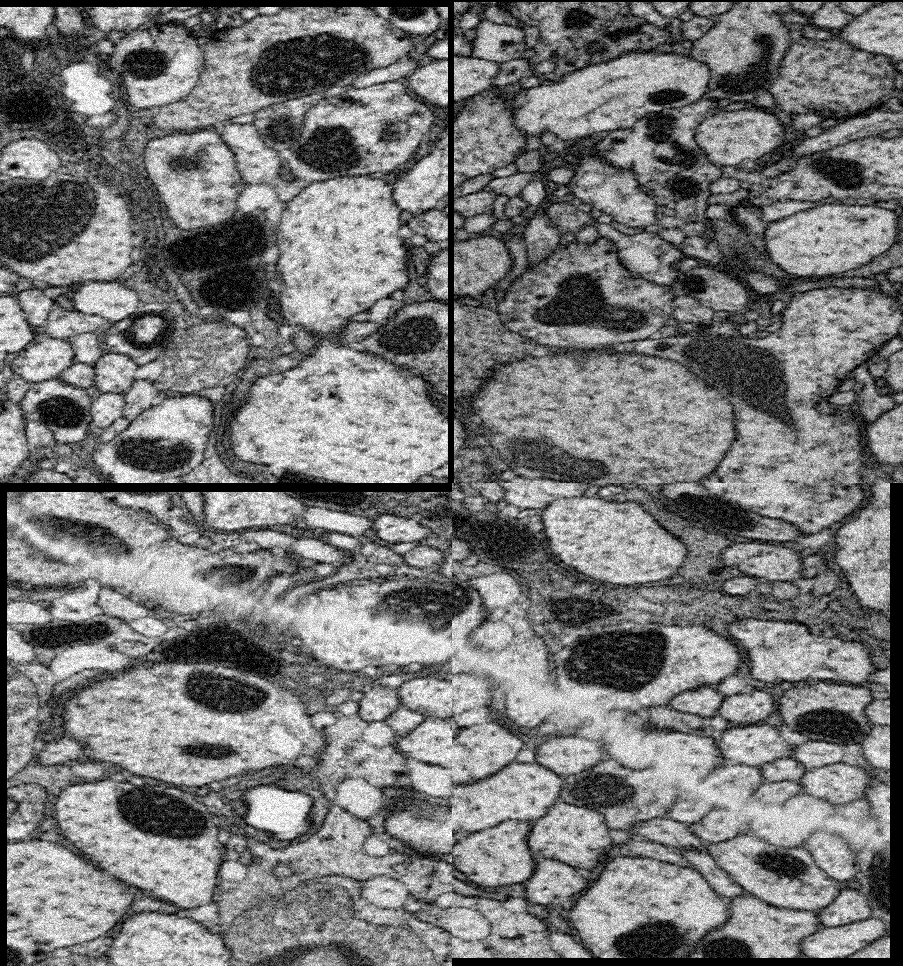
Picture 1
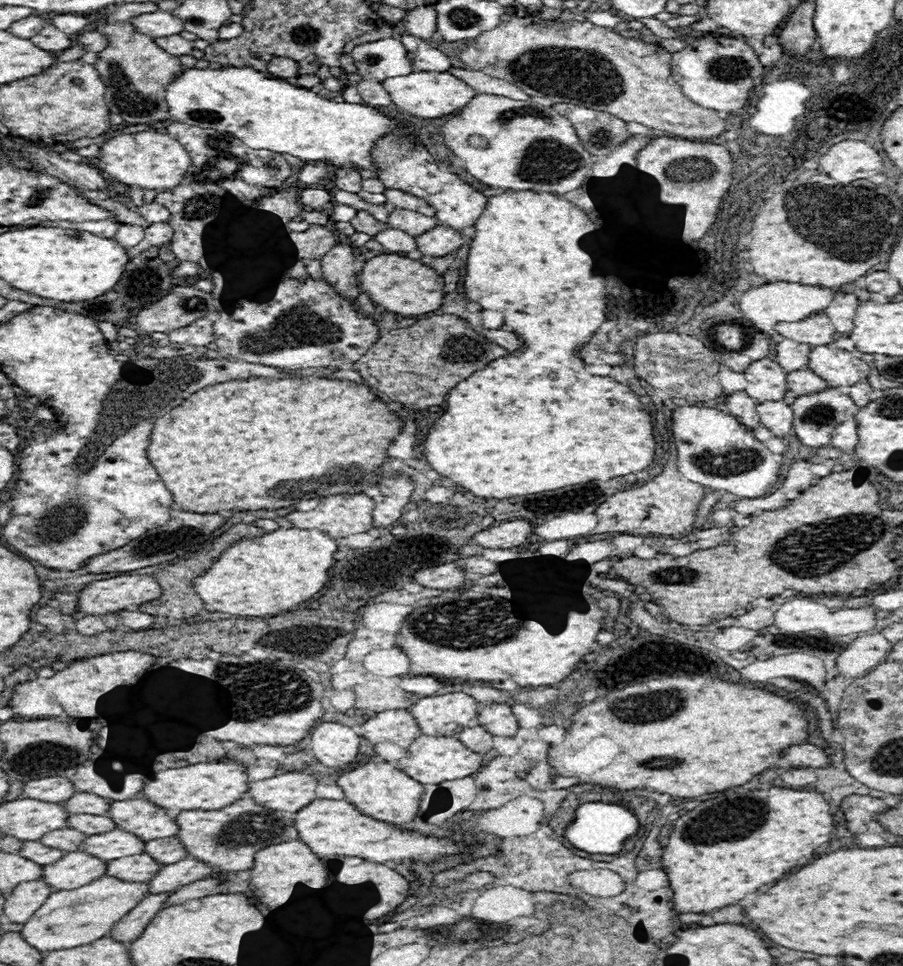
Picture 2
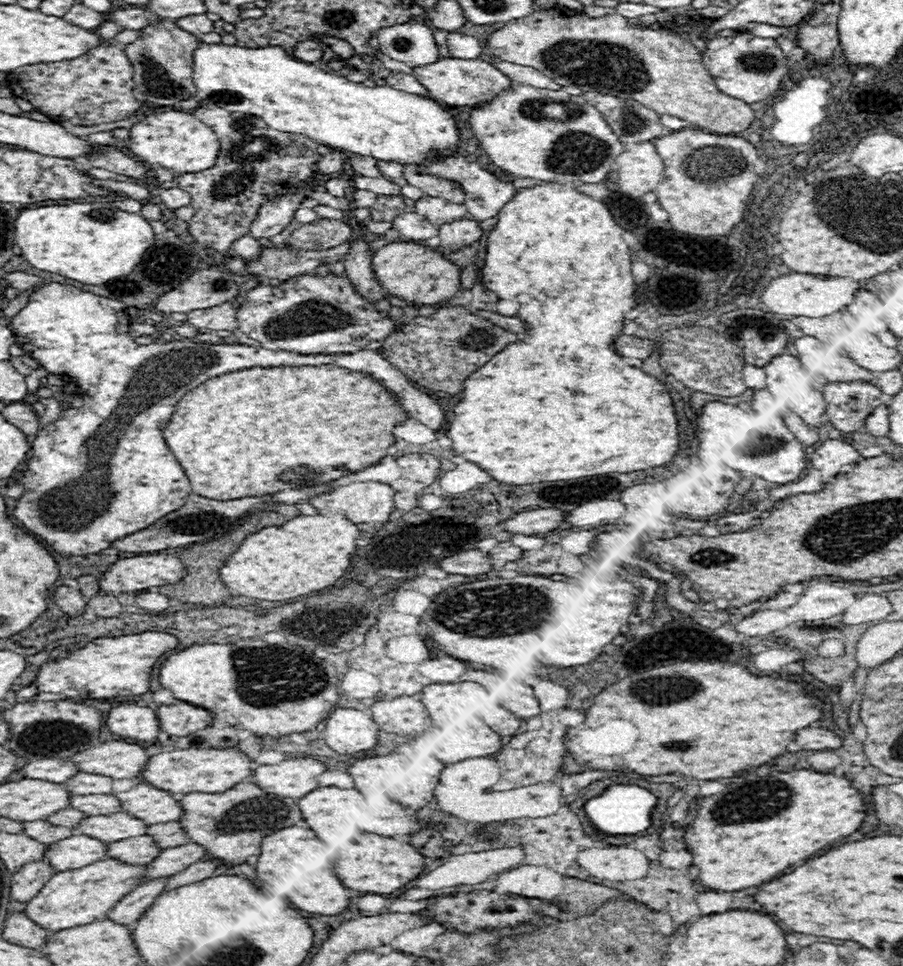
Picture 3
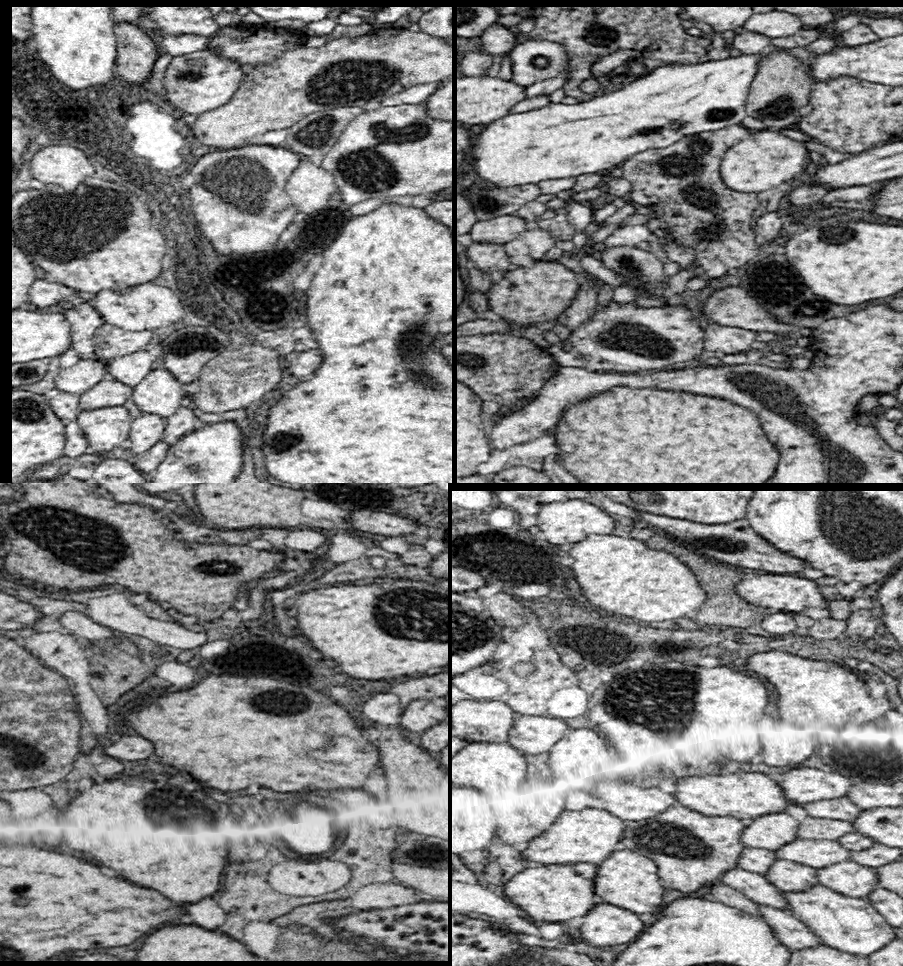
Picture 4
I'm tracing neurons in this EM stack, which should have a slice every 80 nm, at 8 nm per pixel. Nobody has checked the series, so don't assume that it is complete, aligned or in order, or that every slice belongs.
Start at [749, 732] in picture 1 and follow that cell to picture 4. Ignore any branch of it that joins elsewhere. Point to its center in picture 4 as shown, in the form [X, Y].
[802, 785]

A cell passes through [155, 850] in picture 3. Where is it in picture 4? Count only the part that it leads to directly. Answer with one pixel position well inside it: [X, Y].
[786, 876]

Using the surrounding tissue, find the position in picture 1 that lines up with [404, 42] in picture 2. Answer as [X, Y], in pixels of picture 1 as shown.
[475, 27]

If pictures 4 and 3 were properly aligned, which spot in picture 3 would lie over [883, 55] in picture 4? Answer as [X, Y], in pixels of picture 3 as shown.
[59, 35]

